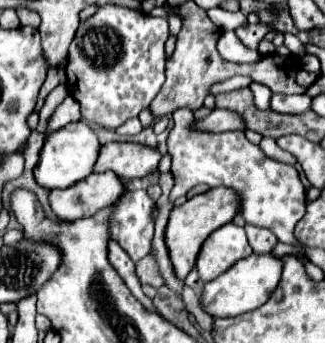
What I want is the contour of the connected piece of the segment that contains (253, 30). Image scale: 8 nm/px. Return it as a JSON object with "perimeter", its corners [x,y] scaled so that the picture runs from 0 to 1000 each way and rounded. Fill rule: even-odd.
{"perimeter":[[[751,73],[726,85],[726,108],[763,137],[763,143],[794,143],[794,125],[812,114],[812,102],[831,90],[825,73]]]}

